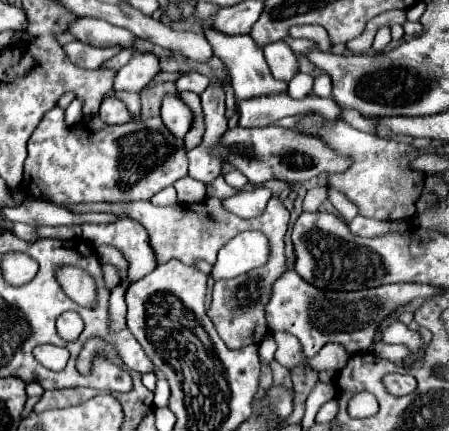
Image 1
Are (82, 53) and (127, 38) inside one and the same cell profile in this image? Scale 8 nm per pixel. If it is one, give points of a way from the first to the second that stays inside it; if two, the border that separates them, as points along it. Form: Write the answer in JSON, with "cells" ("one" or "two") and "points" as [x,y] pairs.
{"cells":"two","points":[[76,39],[81,40],[81,43],[86,43],[95,47],[105,48],[119,45],[119,47],[123,47],[123,49]]}

